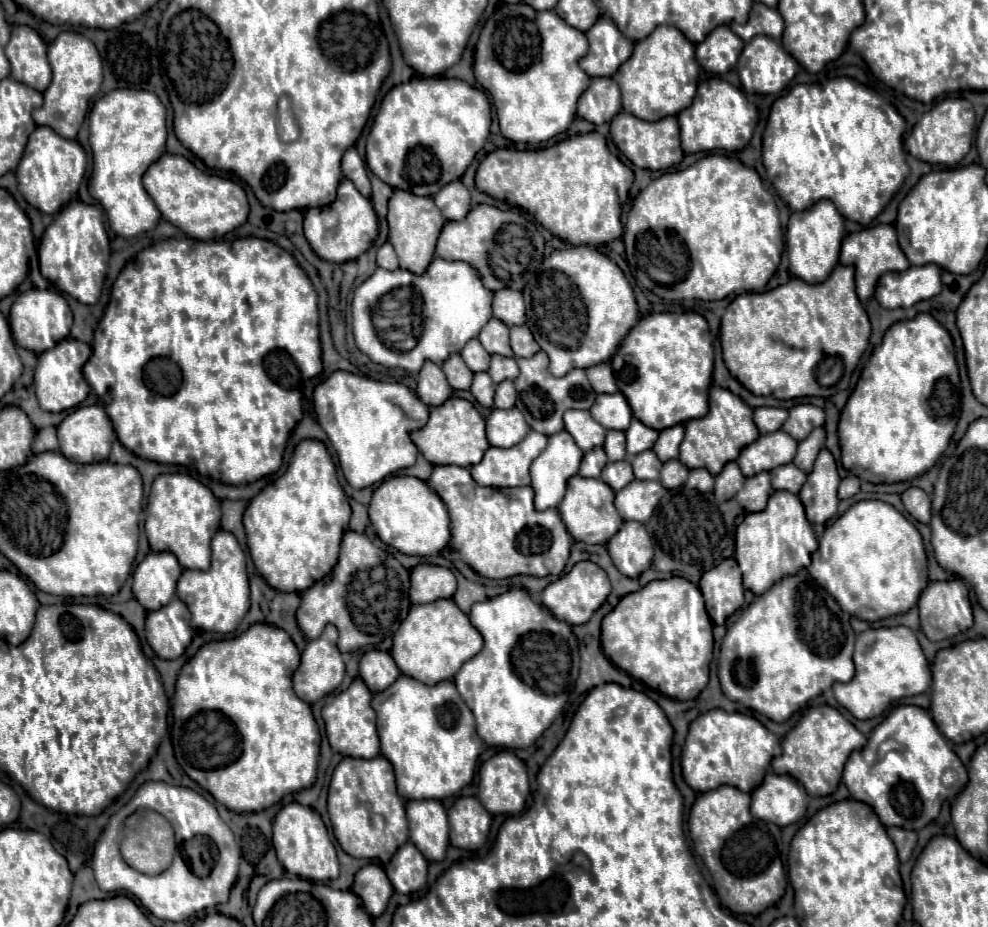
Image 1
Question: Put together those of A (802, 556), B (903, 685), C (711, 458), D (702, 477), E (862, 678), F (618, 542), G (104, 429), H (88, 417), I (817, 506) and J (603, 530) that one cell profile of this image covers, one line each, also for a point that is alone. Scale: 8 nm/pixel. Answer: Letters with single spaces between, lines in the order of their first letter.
A
B E
C
D
F
G H
I
J

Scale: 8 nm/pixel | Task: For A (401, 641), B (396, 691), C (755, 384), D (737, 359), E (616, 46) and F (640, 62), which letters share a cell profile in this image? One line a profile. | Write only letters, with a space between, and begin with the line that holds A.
A
B
C D
E
F

